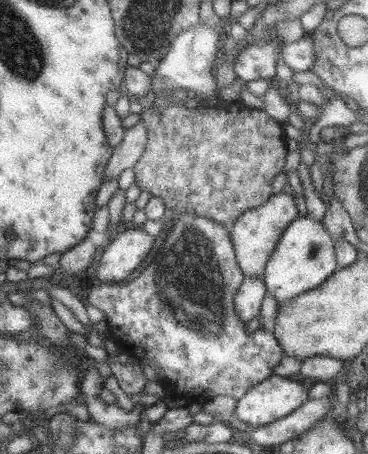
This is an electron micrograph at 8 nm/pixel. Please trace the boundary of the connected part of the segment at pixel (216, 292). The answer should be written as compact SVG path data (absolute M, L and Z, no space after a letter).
M177 214L173 216L173 227L166 235L166 238L158 249L157 253L152 260L152 264L147 266L141 273L141 280L131 280L131 282L119 282L119 284L105 283L91 288L88 293L89 304L100 309L105 316L107 325L112 331L112 338L116 342L119 351L126 352L128 355L141 358L141 360L147 360L149 364L155 364L158 370L161 370L163 374L163 385L166 386L165 393L169 392L171 394L171 388L175 394L183 396L183 398L191 402L192 398L197 396L198 398L208 400L213 398L213 396L230 396L237 400L241 398L253 384L265 380L267 377L273 375L273 366L277 366L277 362L284 357L277 339L273 337L270 329L256 329L253 333L247 334L245 331L244 324L239 320L239 317L235 314L235 309L233 306L233 298L235 296L236 290L239 288L240 284L244 280L244 275L239 269L237 262L235 261L235 255L233 250L233 243L229 236L229 231L226 226L219 222L213 222L207 218L201 216L193 216L193 214Z

